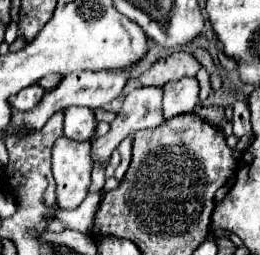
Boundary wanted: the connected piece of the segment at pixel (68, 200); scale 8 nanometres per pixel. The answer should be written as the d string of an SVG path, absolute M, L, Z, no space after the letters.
M58 138L52 148L52 170L56 180L56 202L60 208L74 210L86 198L90 188L92 156L90 140L74 142Z

